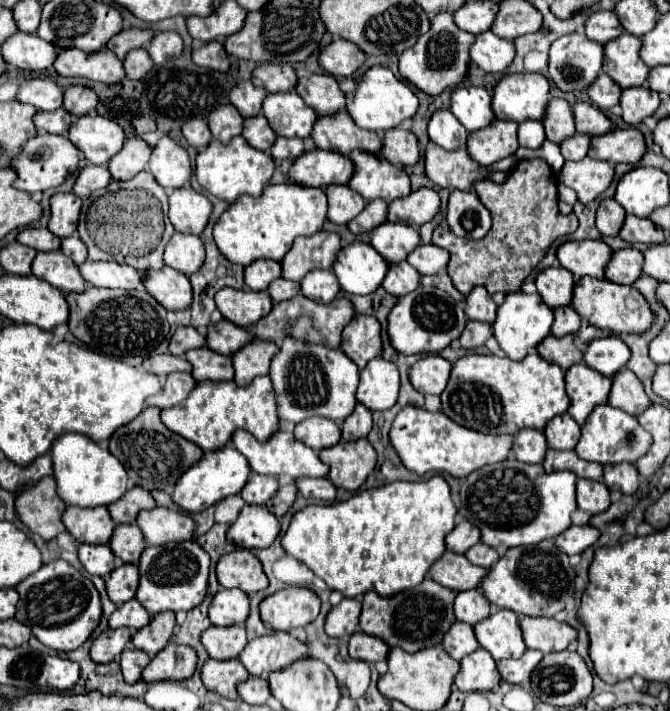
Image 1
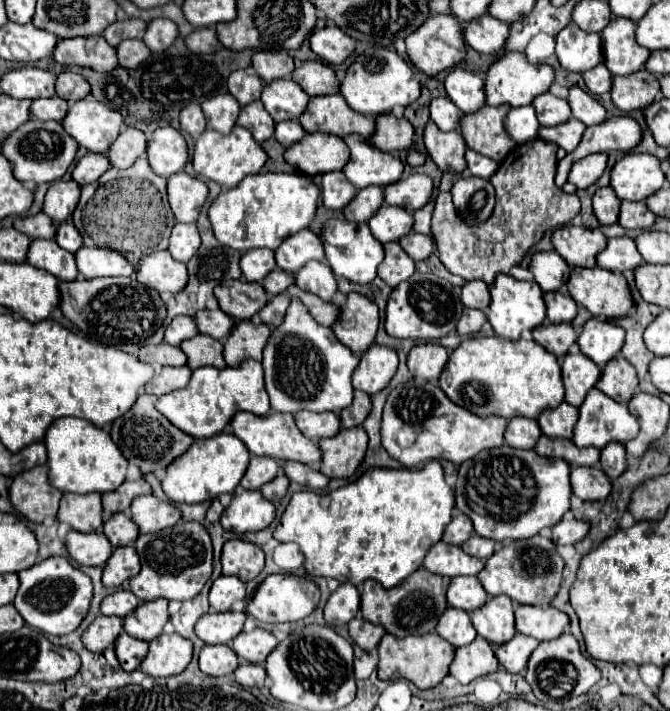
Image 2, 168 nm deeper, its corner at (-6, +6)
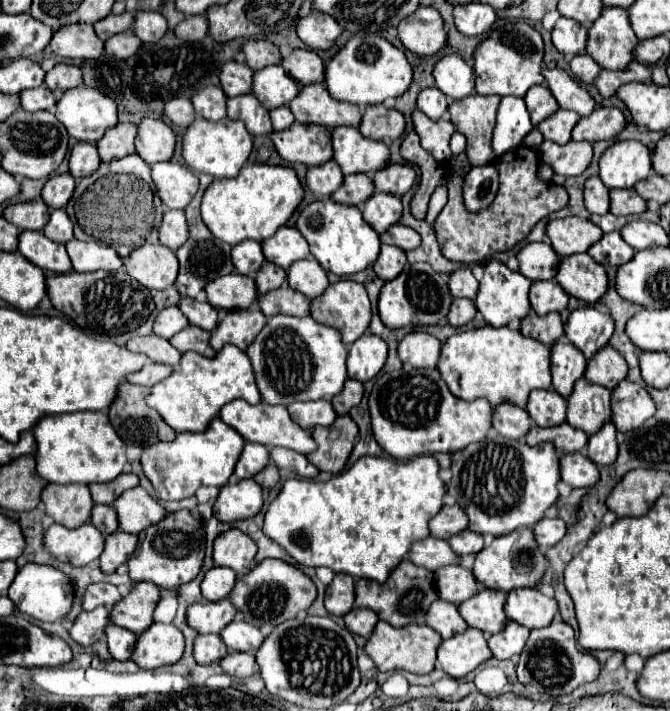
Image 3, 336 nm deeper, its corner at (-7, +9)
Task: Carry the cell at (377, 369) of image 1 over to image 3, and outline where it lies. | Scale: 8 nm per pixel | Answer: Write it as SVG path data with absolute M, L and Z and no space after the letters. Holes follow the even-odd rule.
M374 334L360 336L348 350L348 376L360 382L372 380L388 360L388 344Z

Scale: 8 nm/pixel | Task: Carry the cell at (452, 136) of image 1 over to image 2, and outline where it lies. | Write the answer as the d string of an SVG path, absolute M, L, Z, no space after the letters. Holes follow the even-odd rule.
M437 97L429 103L429 113L431 113L431 119L435 121L435 125L441 129L441 131L455 131L457 125L459 125L459 109L451 103L451 99L447 97Z

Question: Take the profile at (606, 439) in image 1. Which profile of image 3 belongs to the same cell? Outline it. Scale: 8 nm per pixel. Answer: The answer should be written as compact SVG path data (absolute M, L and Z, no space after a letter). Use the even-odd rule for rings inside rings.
M580 380L574 384L574 392L568 398L568 416L566 422L572 428L588 432L592 436L600 430L602 424L612 420L612 406L610 406L612 392L604 386L590 384L588 380Z

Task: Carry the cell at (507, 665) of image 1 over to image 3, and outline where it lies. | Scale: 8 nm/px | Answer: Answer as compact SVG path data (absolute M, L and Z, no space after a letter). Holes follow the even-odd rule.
M508 622L504 632L488 638L488 646L490 646L494 658L510 660L510 658L520 656L528 636L530 636L528 628L524 628L524 626L516 624L516 622Z

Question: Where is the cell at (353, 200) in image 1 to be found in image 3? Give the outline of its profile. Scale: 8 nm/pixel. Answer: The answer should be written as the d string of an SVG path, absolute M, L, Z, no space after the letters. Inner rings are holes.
M328 160L322 166L314 166L308 170L306 176L306 186L318 196L318 198L330 198L336 188L342 186L344 182L344 174L340 170L340 166L336 164L336 160Z

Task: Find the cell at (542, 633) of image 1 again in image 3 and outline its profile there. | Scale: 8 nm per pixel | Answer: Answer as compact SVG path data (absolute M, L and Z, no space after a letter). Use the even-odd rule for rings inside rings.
M518 588L516 592L510 592L504 610L506 616L512 618L512 622L518 622L530 630L552 624L552 620L560 612L558 602L544 596L538 588Z

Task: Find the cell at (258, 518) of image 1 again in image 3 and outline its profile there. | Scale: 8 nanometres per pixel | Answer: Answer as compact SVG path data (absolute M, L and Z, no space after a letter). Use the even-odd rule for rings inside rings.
M254 478L240 480L238 484L226 484L214 504L214 516L220 522L232 524L256 516L264 506L262 488Z

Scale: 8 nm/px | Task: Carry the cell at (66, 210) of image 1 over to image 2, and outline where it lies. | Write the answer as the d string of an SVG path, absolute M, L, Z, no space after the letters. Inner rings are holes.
M55 181L55 183L51 183L51 187L45 195L43 211L53 221L63 223L71 217L77 203L79 203L79 185L75 181Z

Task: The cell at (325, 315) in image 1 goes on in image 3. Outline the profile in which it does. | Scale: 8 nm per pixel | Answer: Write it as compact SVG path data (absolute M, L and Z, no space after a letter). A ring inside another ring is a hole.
M280 286L264 296L260 296L260 310L266 318L276 314L288 314L288 316L310 316L310 298L302 292L296 292L290 286Z

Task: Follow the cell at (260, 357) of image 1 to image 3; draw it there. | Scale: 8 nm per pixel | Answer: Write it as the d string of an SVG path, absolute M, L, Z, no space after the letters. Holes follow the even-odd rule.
M258 308L228 312L220 320L218 328L214 330L214 334L210 338L210 344L216 352L220 348L224 348L226 344L234 344L240 350L246 350L248 344L254 342L256 334L260 334L264 324L266 324L266 316Z

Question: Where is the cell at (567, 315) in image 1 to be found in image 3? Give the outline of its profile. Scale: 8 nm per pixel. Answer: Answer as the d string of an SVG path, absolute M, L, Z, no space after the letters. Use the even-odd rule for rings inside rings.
M556 280L534 282L530 288L532 310L538 316L546 316L550 312L562 312L568 308L568 294Z

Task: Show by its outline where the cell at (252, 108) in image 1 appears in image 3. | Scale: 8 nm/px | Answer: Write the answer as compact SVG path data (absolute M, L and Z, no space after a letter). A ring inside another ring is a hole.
M226 62L220 72L220 84L230 98L248 94L252 90L252 78L254 72L246 64L238 62Z

